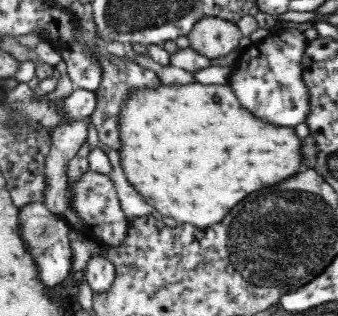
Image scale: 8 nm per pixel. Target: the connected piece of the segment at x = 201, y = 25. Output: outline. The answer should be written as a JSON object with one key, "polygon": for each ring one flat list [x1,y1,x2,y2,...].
{"polygon":[[203,16,189,30,190,46,210,59,219,58,238,49,242,39,236,21,223,16]]}

